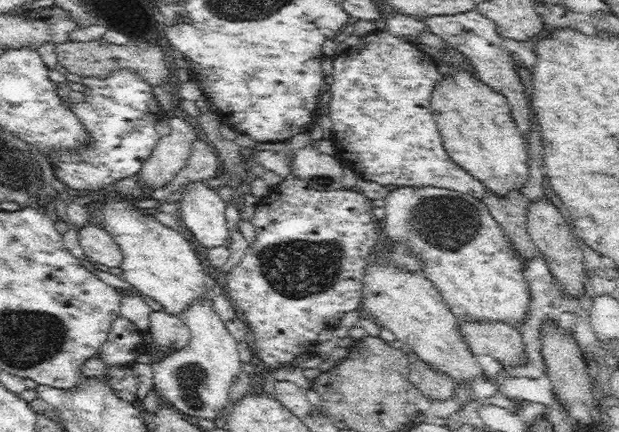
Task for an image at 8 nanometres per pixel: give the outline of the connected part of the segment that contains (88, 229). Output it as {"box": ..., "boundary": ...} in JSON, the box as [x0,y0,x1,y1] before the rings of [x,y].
{"box":[78,225,122,268],"boundary":[[[85,225],[78,232],[78,240],[86,256],[86,263],[97,262],[109,268],[119,267],[122,263],[120,246],[104,228]]]}

